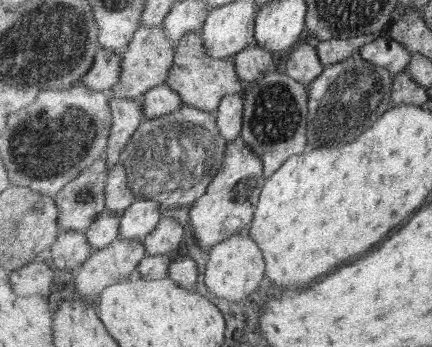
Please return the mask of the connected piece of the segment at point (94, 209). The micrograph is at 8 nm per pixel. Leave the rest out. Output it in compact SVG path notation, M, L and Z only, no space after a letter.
M106 154L99 158L91 167L77 177L76 182L69 183L55 197L60 215L58 216L61 230L87 231L106 207L106 185L110 174Z

